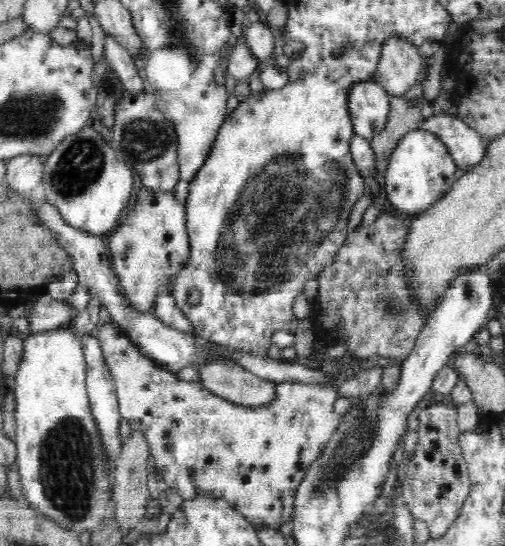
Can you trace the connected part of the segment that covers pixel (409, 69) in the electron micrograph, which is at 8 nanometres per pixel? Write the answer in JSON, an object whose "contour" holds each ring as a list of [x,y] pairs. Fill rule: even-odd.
{"contour":[[[393,37],[382,45],[375,80],[390,95],[403,96],[413,85],[421,82],[424,72],[424,55],[415,46],[411,45],[407,39]]]}

